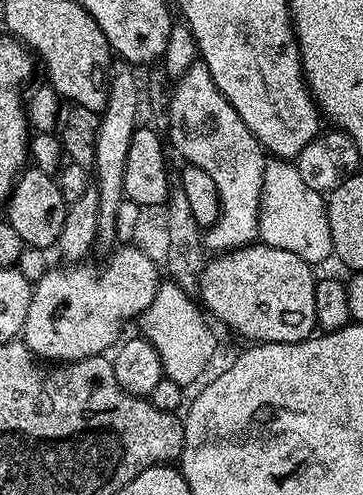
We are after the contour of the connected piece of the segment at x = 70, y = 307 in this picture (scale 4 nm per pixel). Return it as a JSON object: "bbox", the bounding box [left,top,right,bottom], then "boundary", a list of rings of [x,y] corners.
{"bbox":[22,246,162,362],"boundary":[[[135,246],[117,247],[105,260],[97,272],[92,268],[52,266],[35,282],[22,339],[37,358],[71,362],[107,353],[107,348],[121,339],[124,320],[135,321],[148,309],[162,283],[156,273],[157,261]]]}

